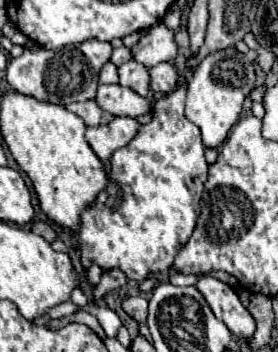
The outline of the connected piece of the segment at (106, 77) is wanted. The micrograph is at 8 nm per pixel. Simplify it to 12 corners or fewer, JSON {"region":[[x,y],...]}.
{"region":[[106,62],[98,78],[100,84],[118,84],[118,72]]}

